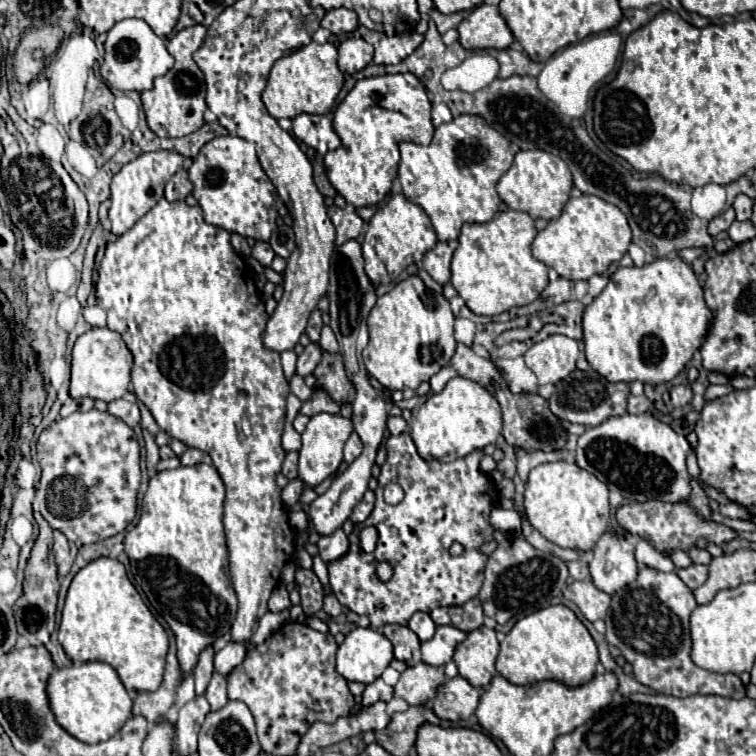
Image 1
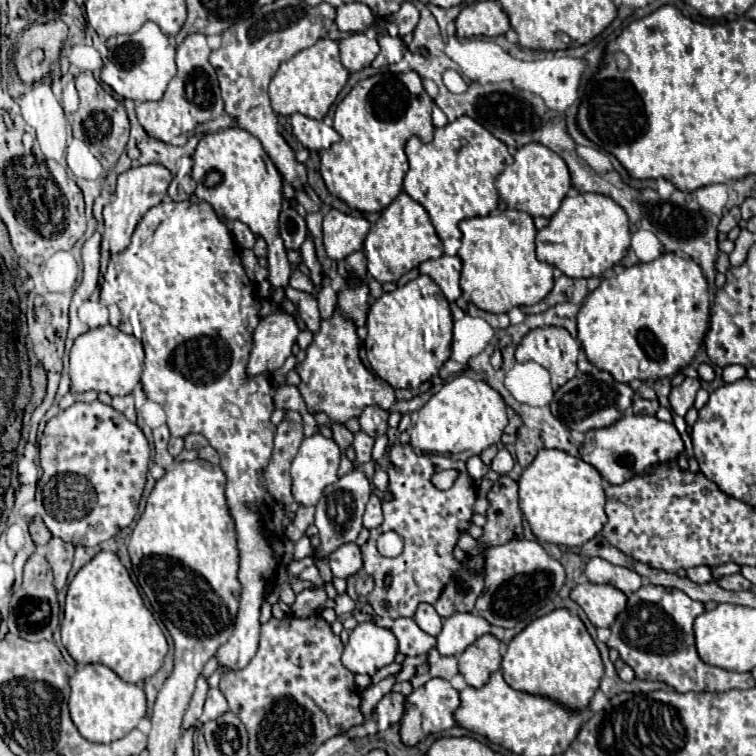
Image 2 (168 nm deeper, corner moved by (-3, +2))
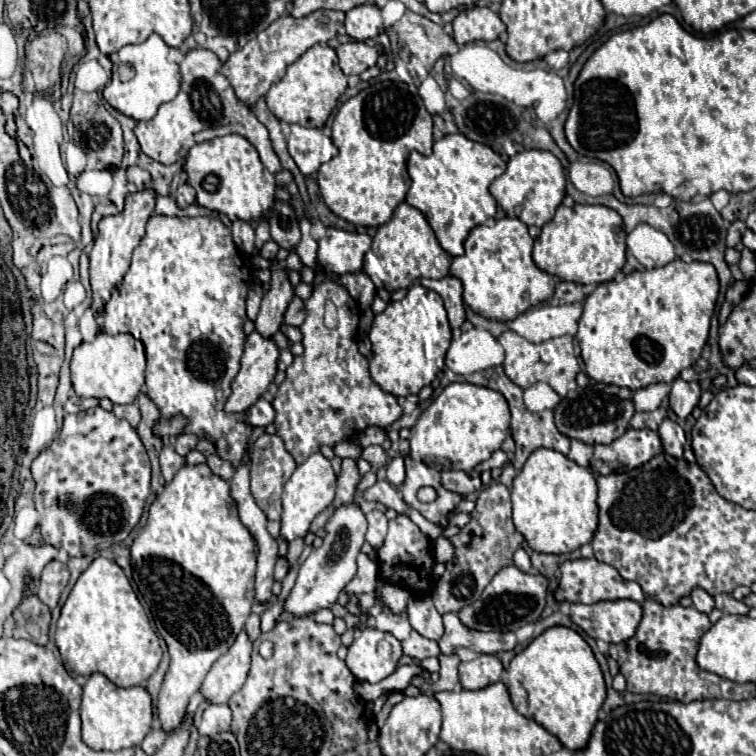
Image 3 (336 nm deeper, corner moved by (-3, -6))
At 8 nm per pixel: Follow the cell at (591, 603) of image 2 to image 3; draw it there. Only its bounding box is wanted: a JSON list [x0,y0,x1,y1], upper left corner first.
[572,600,642,644]

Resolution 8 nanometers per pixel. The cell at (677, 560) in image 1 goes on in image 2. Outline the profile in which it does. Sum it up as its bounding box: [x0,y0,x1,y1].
[686,566,712,584]

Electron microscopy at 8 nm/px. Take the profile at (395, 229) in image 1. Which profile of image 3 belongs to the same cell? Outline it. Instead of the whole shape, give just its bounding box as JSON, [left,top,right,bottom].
[372,202,452,292]

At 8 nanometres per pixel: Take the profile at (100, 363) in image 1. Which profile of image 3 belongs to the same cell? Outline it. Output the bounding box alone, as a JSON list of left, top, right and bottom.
[70,332,146,404]

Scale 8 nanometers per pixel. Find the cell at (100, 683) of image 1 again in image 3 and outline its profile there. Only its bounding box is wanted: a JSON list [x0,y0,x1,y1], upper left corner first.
[80,674,152,750]

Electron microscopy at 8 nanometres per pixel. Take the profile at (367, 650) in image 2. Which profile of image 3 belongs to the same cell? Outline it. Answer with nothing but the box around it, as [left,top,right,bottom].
[346,628,402,682]

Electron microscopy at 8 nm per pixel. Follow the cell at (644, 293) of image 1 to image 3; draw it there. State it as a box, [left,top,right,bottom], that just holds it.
[576,260,718,390]

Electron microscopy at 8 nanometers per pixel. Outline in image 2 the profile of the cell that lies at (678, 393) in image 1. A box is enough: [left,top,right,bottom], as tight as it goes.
[670,378,700,416]

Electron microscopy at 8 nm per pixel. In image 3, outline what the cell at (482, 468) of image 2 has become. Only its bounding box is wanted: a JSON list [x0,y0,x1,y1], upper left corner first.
[442,470,480,496]

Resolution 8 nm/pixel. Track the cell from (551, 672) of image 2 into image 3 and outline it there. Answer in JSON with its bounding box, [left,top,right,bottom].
[508,626,606,748]

